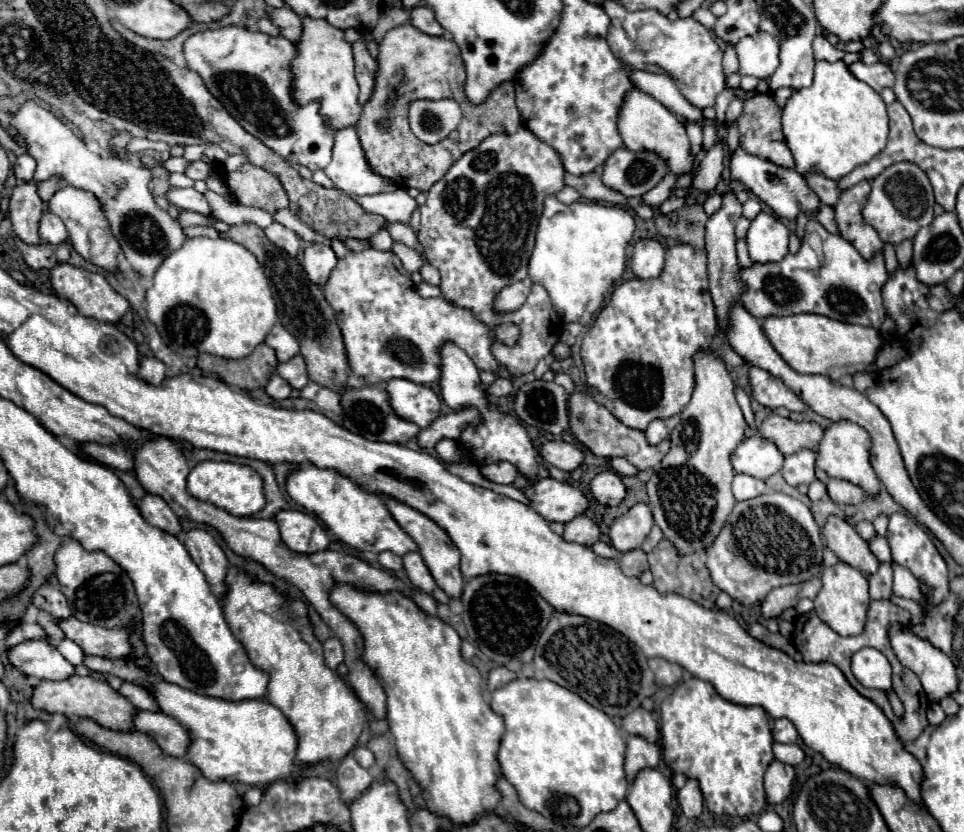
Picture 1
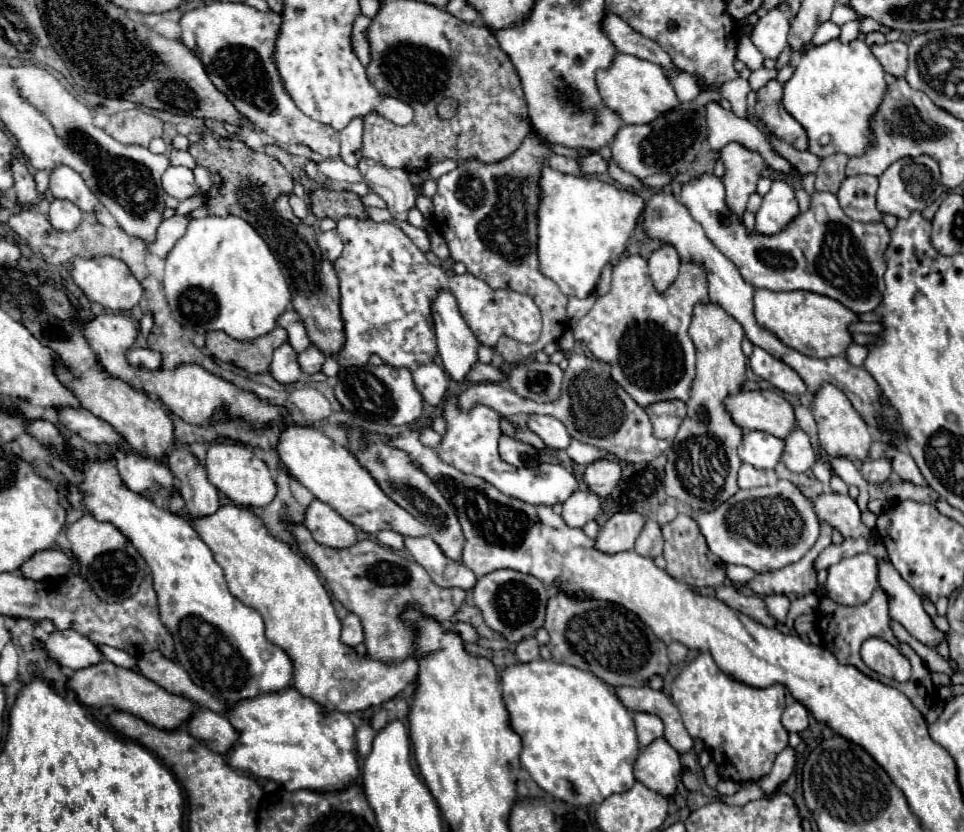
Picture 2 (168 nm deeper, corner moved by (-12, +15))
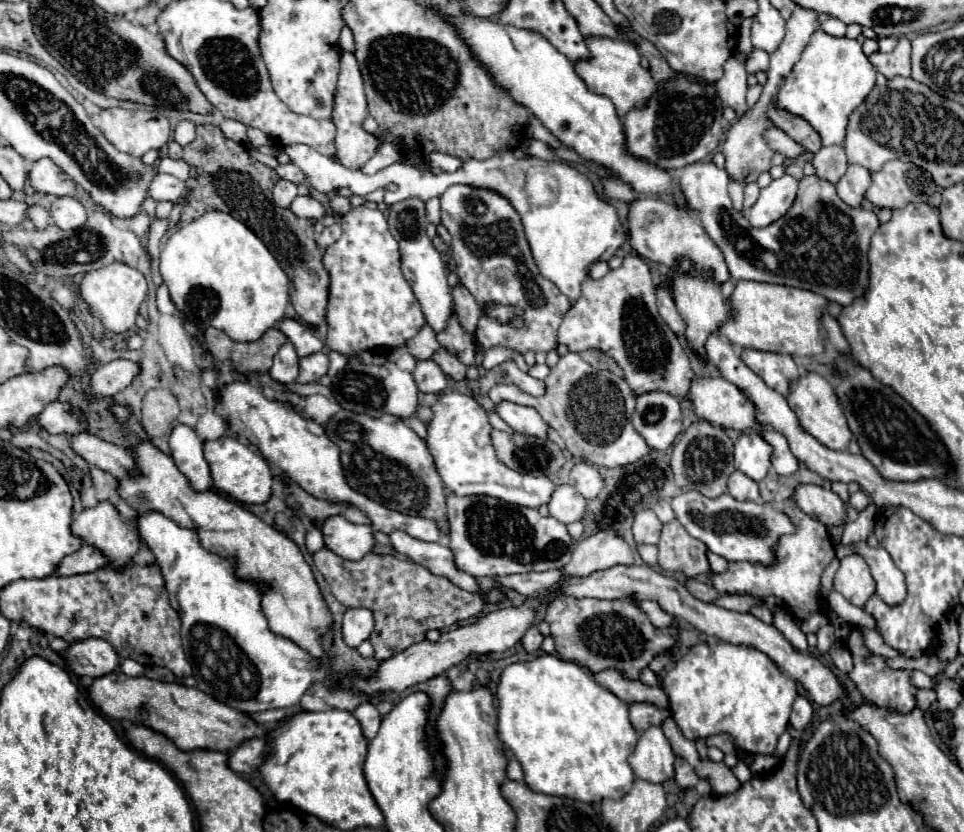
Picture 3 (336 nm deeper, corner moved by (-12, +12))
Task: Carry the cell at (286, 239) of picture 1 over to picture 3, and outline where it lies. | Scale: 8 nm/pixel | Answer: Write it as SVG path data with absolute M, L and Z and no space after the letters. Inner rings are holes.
M278 180L274 184L274 202L280 206L280 208L288 208L292 204L292 200L298 196L296 194L296 184L294 182L288 182L288 180Z

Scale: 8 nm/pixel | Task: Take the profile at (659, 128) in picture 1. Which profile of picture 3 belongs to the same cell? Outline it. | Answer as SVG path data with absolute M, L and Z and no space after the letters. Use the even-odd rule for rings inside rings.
M588 36L586 46L590 50L590 58L578 60L574 64L574 70L584 80L588 90L608 96L614 102L616 112L620 112L620 118L626 116L632 104L644 104L644 100L652 96L652 92L656 90L656 82L650 76L650 72L640 66L640 54L636 52L634 44L630 44L628 40L620 40L620 38Z

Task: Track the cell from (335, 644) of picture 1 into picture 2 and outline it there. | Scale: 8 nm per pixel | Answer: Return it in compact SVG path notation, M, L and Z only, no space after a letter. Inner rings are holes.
M348 613L348 617L342 621L342 643L348 647L356 647L364 641L360 619L354 613Z

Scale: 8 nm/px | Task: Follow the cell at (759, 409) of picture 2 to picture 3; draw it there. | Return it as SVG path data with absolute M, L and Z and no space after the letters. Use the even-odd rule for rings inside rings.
M694 376L690 382L690 390L686 394L692 412L714 424L720 428L734 428L734 430L760 430L760 424L756 424L756 416L752 416L752 404L748 404L748 400L744 400L744 392L740 392L734 384L728 384L728 380L716 376L716 378L708 378L708 376Z

